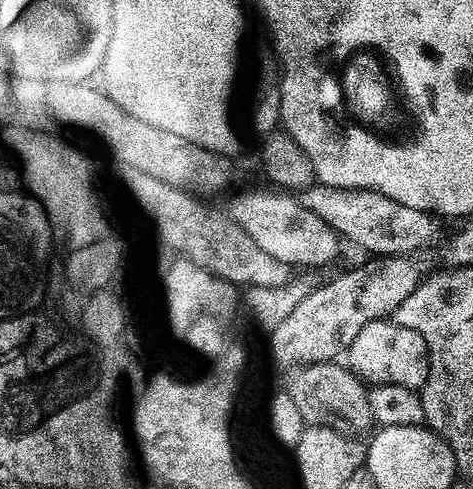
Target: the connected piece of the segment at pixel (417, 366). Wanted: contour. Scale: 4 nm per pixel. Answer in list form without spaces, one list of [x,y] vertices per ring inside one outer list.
[[[395,319],[371,321],[354,335],[354,343],[346,350],[347,368],[368,383],[401,385],[417,391],[423,389],[428,378],[428,348],[426,339],[410,327],[402,327]]]

